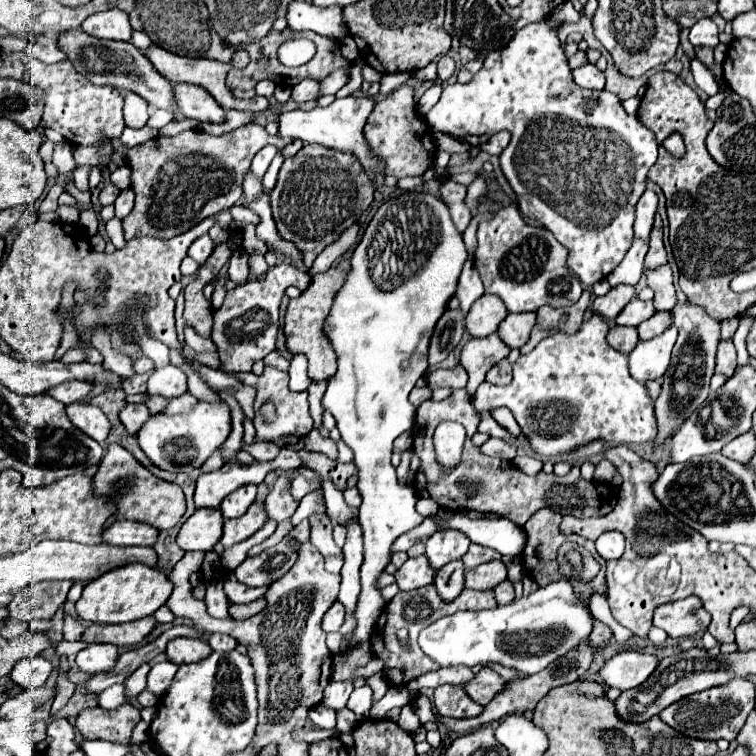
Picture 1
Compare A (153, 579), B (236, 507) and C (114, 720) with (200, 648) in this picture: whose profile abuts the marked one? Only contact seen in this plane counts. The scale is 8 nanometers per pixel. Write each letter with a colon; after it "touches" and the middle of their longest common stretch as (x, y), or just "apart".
A: apart
B: apart
C: apart

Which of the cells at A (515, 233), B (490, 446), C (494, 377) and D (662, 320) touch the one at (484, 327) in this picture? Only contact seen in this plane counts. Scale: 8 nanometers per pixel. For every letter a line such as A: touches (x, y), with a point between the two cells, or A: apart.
A: touches (500, 299)
B: apart
C: apart
D: apart

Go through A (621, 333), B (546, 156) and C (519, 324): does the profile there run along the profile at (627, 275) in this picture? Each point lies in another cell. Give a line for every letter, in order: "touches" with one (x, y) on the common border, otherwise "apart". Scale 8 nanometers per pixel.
A: apart
B: touches (622, 258)
C: apart

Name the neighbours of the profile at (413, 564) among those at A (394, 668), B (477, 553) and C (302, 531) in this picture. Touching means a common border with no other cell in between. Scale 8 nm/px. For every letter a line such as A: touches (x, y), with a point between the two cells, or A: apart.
A: touches (416, 588)
B: apart
C: apart

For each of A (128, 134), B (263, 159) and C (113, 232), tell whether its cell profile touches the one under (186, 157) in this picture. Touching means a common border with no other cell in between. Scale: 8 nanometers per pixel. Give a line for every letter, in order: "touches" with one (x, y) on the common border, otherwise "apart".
A: touches (142, 143)
B: touches (260, 149)
C: touches (123, 231)

